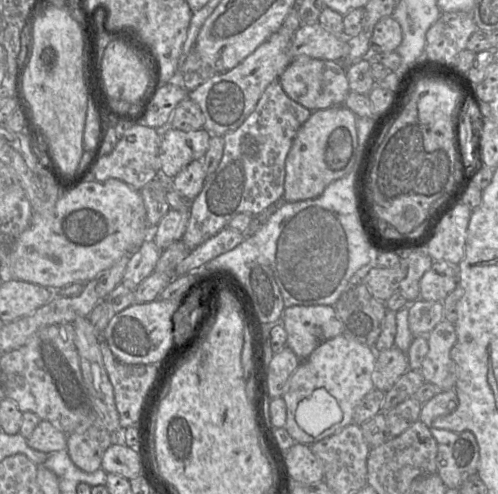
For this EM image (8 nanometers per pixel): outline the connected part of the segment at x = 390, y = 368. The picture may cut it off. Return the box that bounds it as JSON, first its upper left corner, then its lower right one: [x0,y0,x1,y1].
[374,346,408,392]

